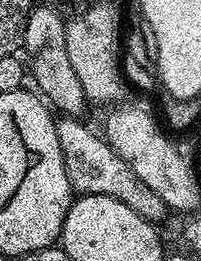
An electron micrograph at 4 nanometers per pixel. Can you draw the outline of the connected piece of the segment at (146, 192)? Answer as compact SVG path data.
M62 115L54 123L56 139L60 139L60 151L64 155L64 171L70 180L71 190L78 195L91 193L120 199L120 203L132 207L136 215L140 215L148 222L158 223L162 213L167 212L160 195L156 195L156 191L152 191L148 183L143 183L140 175L136 175L136 171L132 171L132 167L128 167L128 163L124 163L124 159L120 159L116 151L112 151L105 136L98 134L97 137L84 122L85 120L76 117Z

